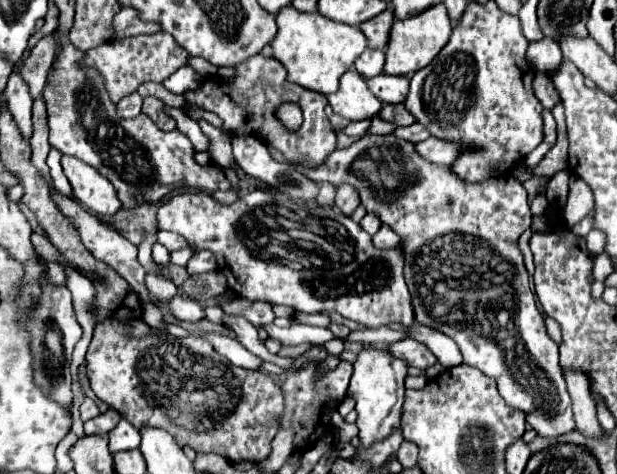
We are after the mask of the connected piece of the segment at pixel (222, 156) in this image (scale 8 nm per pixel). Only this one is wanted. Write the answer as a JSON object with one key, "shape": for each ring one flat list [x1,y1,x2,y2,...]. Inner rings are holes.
{"shape":[[199,120,199,126,210,141,207,152,213,156,213,160,217,160,223,168,239,169,232,153,232,146,227,144,227,140,223,140,223,130,213,128,207,120]]}

